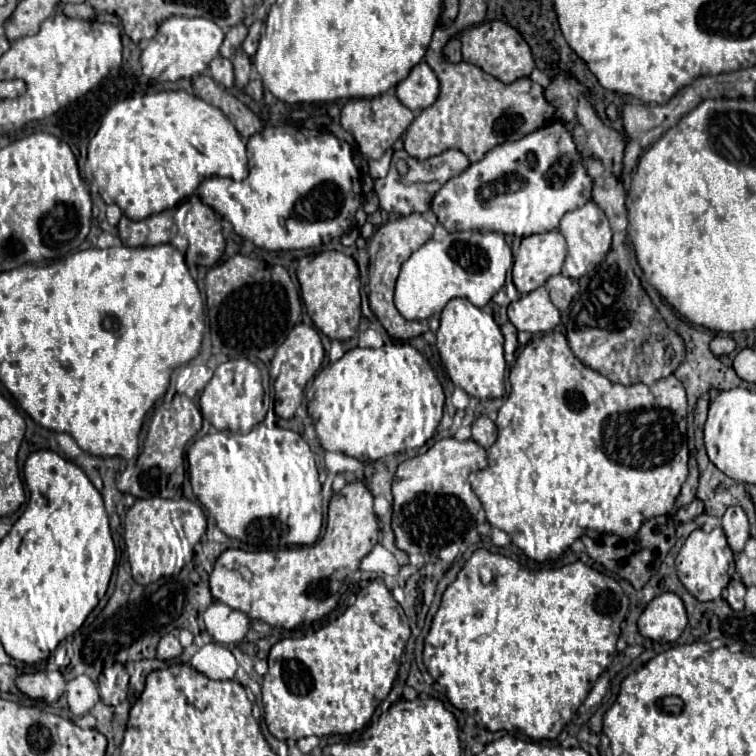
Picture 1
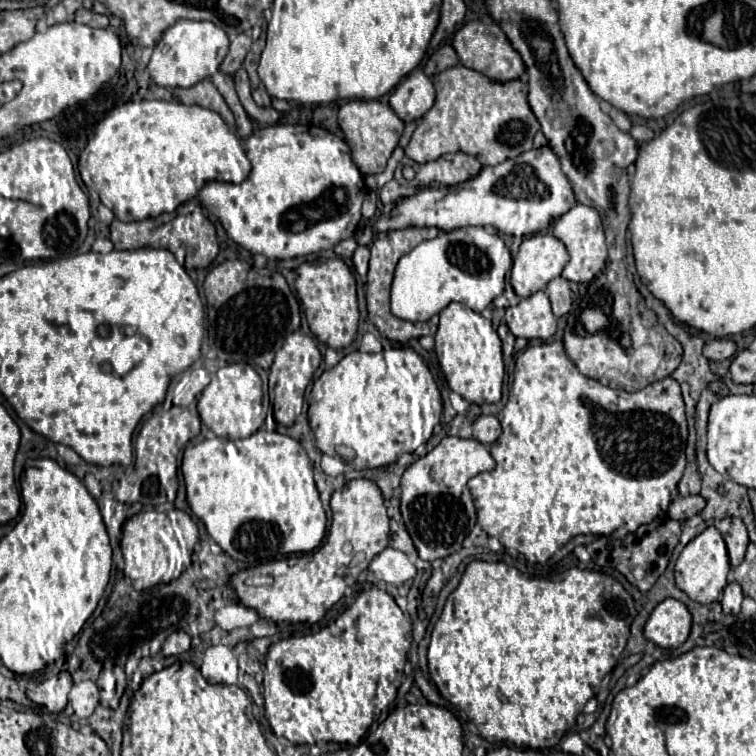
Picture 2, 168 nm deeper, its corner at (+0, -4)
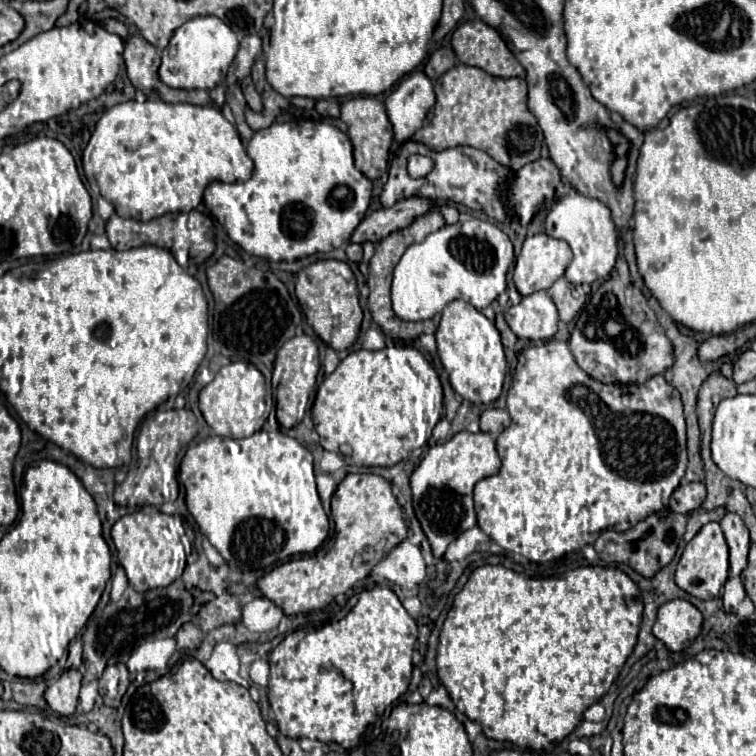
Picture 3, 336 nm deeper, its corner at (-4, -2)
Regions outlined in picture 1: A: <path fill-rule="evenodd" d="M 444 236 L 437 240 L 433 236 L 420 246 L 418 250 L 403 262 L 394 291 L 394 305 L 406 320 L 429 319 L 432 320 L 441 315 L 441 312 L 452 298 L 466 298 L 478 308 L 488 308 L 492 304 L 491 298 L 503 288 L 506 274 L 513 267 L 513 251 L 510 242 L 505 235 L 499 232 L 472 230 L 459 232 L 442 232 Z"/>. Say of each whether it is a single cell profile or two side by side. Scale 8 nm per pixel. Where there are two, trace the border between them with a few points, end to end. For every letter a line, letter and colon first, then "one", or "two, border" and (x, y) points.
A: one

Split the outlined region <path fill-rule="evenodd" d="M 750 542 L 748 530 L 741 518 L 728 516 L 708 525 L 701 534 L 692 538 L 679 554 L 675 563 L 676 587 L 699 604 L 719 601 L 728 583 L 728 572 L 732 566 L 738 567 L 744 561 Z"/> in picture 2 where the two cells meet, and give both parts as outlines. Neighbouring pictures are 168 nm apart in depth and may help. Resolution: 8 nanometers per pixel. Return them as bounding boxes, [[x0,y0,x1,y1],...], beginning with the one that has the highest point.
[[714,516,751,567],[675,525,731,604]]

